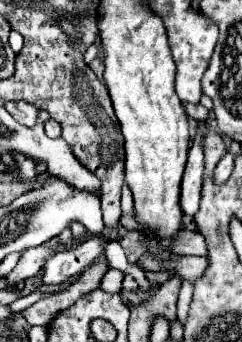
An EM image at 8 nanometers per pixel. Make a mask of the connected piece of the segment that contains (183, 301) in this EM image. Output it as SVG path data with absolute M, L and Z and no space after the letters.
M182 281L182 289L180 289L180 297L178 297L178 321L180 321L180 325L186 323L190 301L192 301L192 283Z

